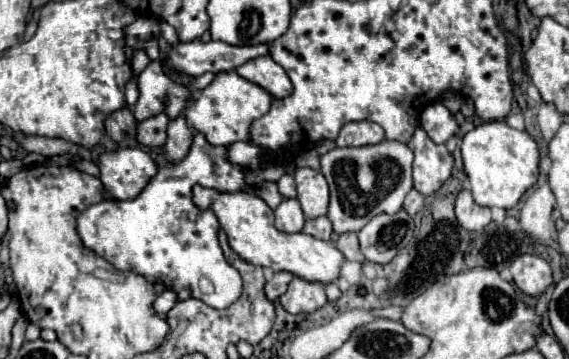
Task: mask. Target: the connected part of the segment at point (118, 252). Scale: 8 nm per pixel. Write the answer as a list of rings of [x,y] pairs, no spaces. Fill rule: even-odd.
[[[194,133],[190,151],[180,161],[168,161],[166,155],[160,151],[156,155],[158,173],[148,181],[148,185],[142,189],[142,193],[128,201],[116,201],[116,199],[104,199],[100,203],[94,203],[86,207],[76,221],[76,231],[82,239],[82,243],[92,249],[96,255],[104,257],[114,265],[118,271],[132,271],[142,277],[146,277],[150,283],[162,283],[166,289],[172,289],[174,293],[188,289],[194,299],[204,301],[206,305],[214,309],[226,309],[230,307],[242,293],[242,279],[240,273],[224,259],[222,249],[218,245],[218,219],[212,217],[214,213],[210,209],[202,209],[194,205],[192,201],[192,187],[202,185],[208,189],[216,189],[218,193],[236,193],[244,189],[244,169],[238,165],[232,165],[226,159],[226,147],[212,147],[202,137],[202,133]]]

